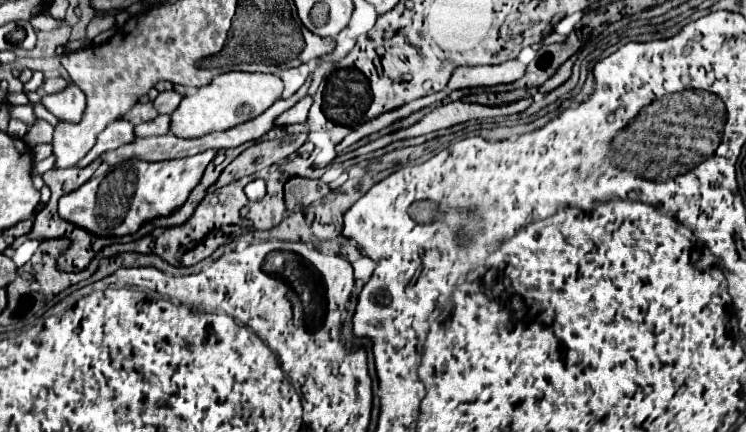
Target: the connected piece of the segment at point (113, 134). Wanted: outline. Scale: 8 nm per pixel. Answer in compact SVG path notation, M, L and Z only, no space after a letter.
M118 119L114 123L110 123L96 139L96 145L78 161L78 165L88 165L90 161L94 161L98 155L102 155L104 151L116 149L118 145L126 145L130 141L134 141L134 125L126 119Z

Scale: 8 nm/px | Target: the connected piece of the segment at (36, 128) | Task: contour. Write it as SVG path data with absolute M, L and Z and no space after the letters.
M38 119L38 121L30 127L26 141L28 141L30 147L34 147L34 145L38 145L38 143L50 143L50 141L52 141L52 131L54 131L54 127L52 127L48 121Z

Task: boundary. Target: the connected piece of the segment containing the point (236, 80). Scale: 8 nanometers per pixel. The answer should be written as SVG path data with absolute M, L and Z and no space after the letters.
M234 71L224 73L222 77L214 77L210 85L198 87L188 93L178 109L172 113L170 131L176 137L202 137L212 131L226 131L240 123L246 123L260 113L264 113L274 101L282 97L282 79L272 73L246 73Z

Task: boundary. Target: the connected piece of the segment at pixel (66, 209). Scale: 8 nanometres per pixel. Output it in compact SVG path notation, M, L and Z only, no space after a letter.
M208 149L206 153L172 161L124 161L110 167L106 173L98 171L86 185L74 189L74 193L62 195L58 201L58 213L62 219L88 229L94 235L122 237L134 233L144 221L176 211L196 187L214 155L216 151Z

